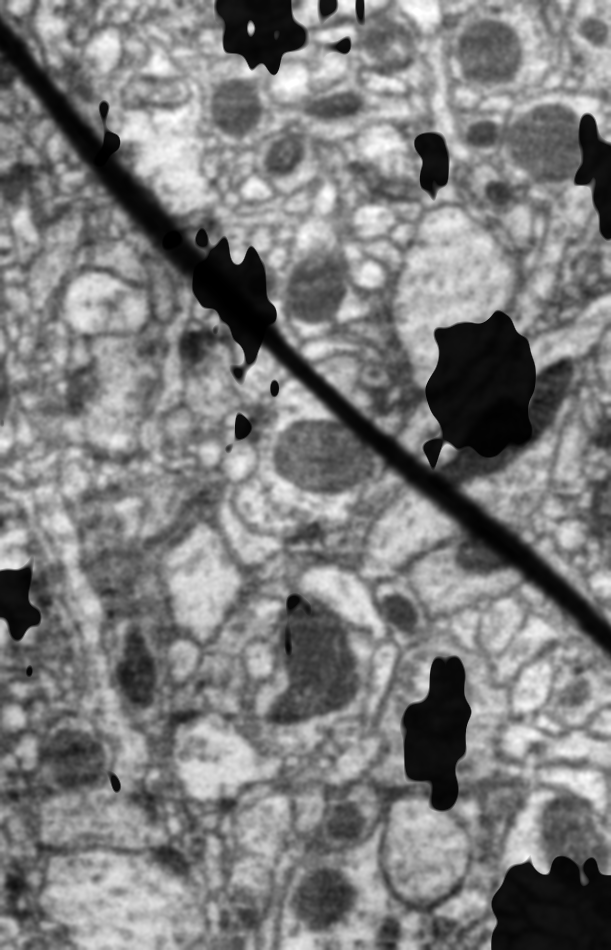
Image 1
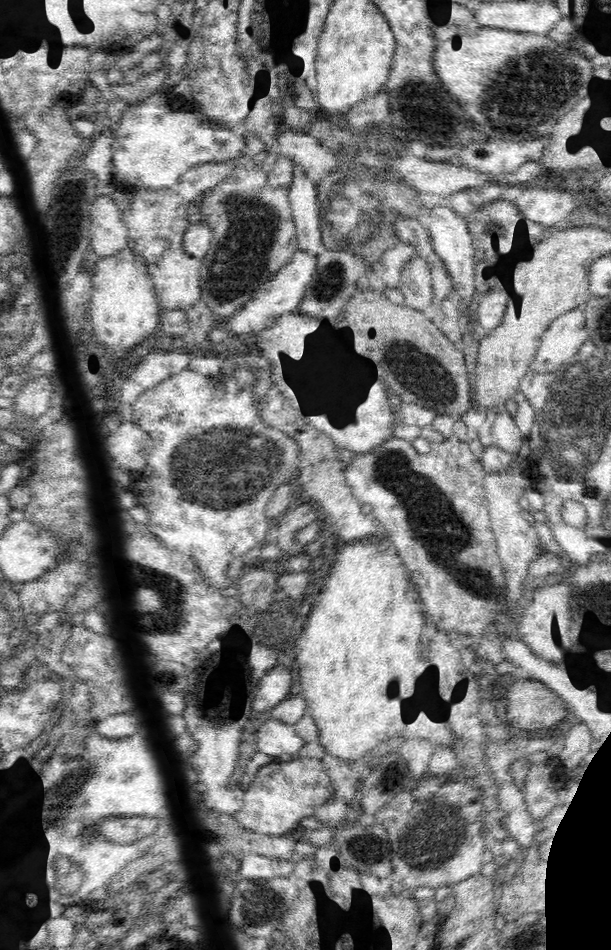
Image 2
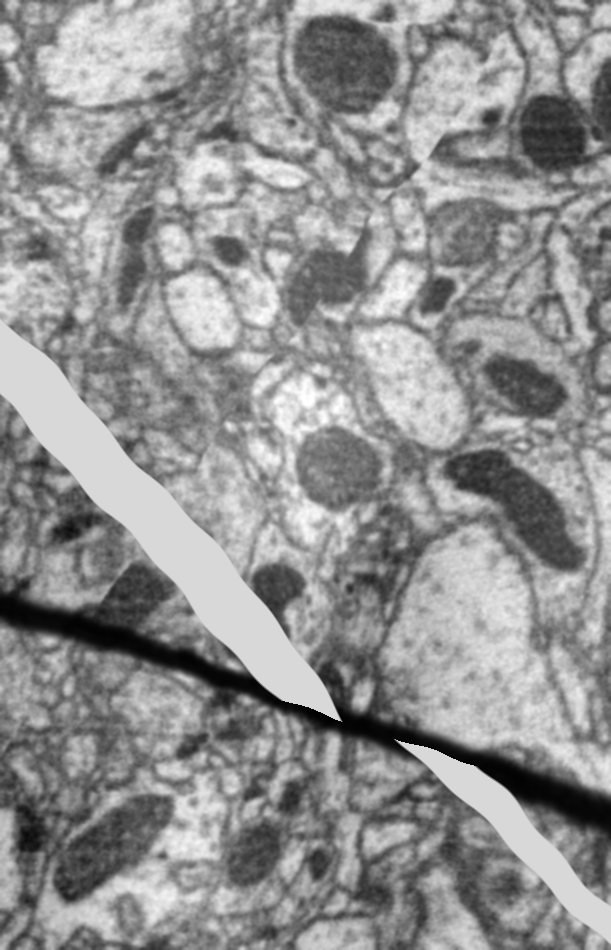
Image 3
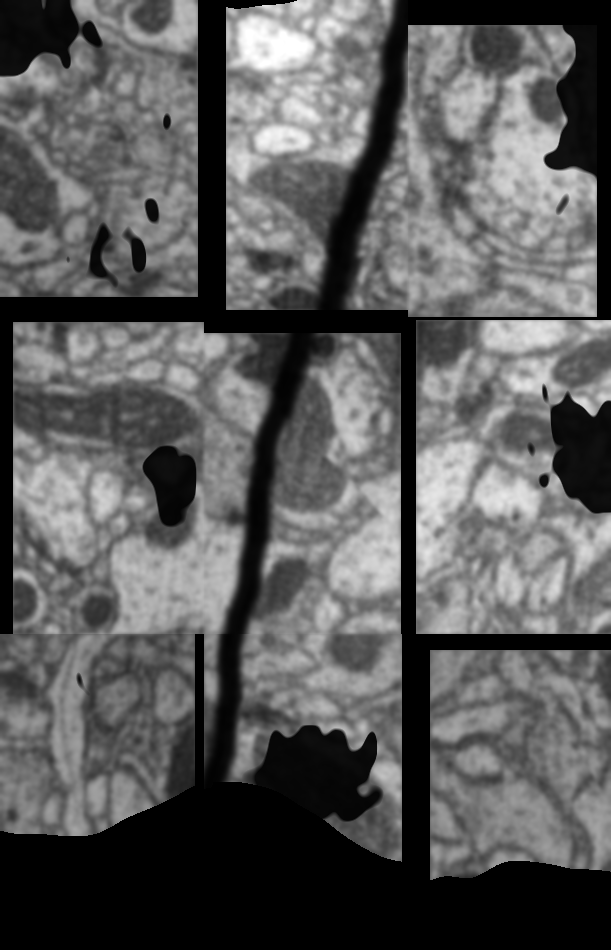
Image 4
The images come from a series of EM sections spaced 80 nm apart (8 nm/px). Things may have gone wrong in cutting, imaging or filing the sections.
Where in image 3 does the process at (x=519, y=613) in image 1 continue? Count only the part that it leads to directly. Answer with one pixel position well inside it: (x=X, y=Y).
(x=527, y=289)

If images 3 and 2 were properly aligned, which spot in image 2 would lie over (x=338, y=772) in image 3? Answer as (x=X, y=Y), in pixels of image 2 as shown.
(x=230, y=787)

